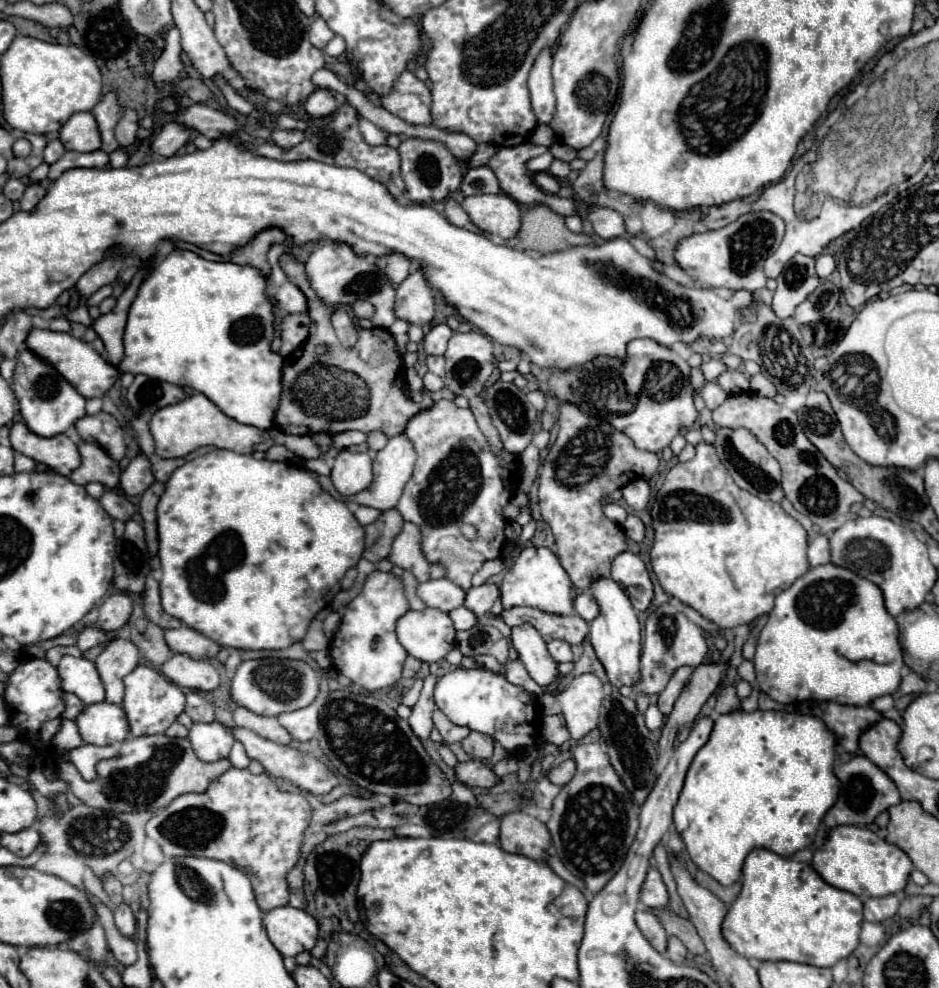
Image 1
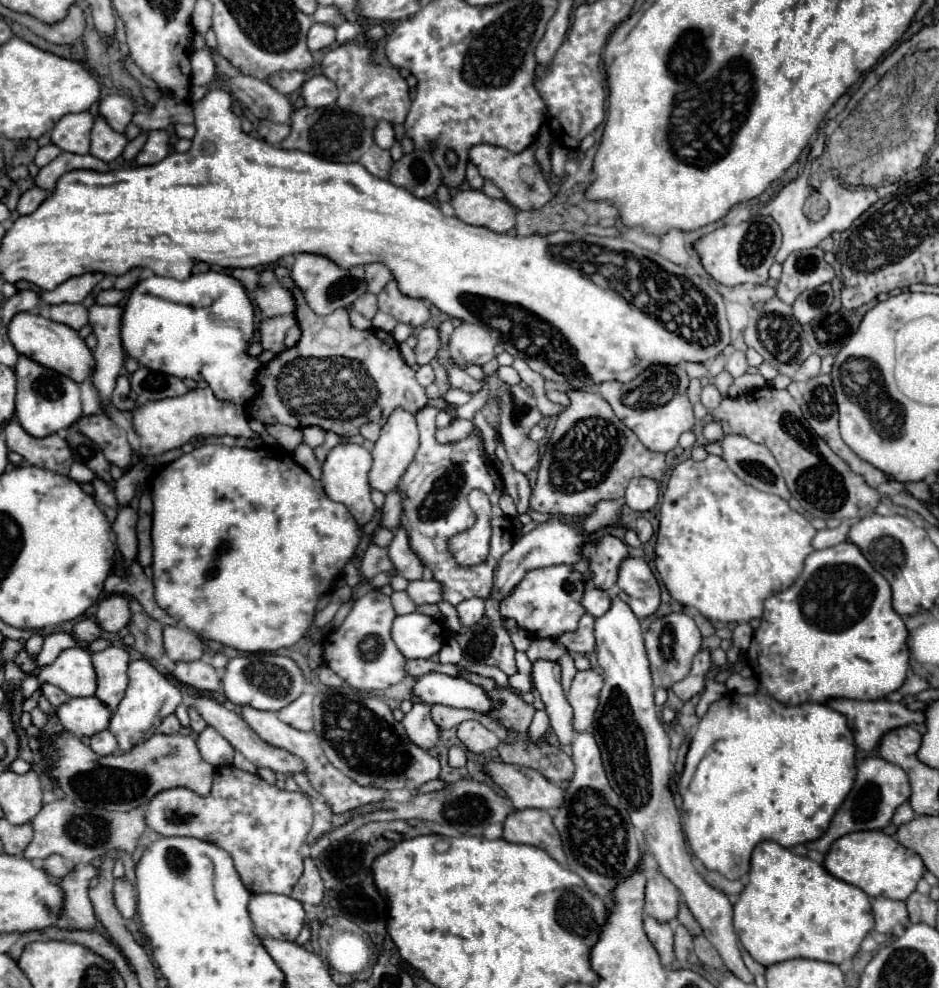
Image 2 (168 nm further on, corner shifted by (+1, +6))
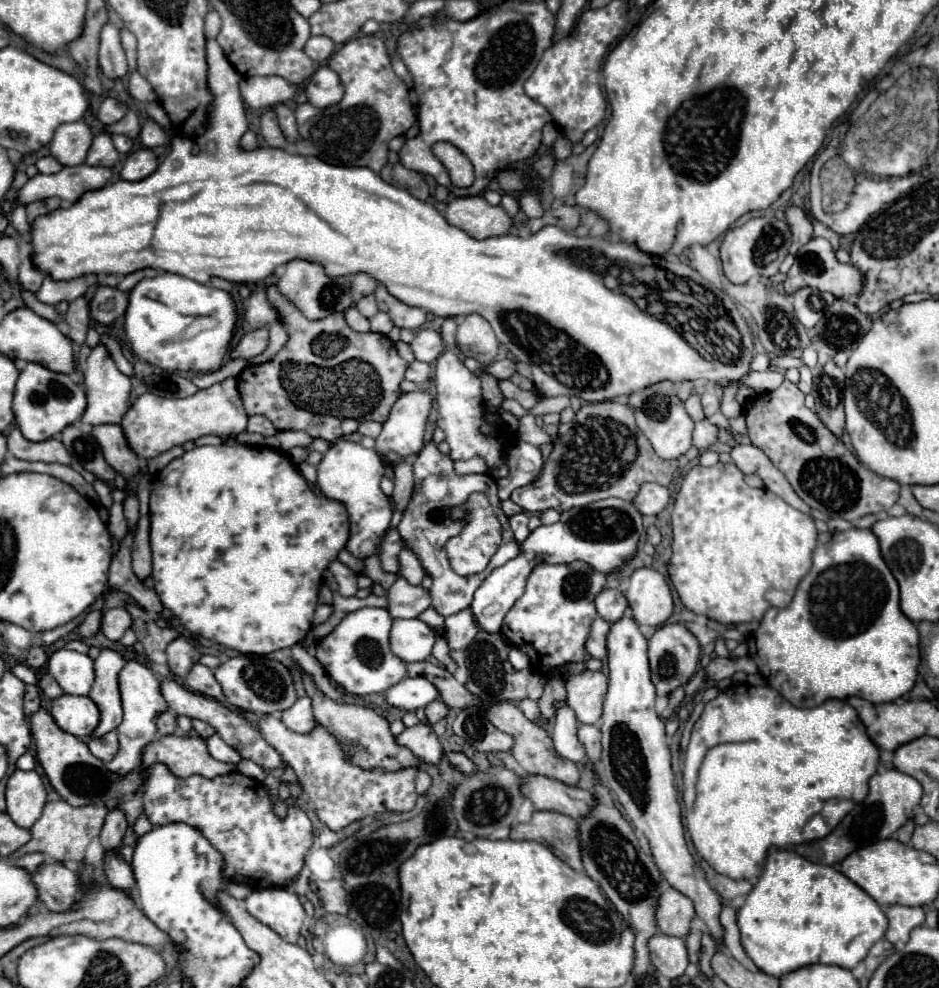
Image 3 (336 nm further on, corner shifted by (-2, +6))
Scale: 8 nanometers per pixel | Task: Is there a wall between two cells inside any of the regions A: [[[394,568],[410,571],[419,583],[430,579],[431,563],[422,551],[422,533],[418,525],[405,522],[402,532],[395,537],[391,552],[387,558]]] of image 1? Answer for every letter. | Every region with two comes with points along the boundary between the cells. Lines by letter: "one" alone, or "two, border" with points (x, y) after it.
A: one

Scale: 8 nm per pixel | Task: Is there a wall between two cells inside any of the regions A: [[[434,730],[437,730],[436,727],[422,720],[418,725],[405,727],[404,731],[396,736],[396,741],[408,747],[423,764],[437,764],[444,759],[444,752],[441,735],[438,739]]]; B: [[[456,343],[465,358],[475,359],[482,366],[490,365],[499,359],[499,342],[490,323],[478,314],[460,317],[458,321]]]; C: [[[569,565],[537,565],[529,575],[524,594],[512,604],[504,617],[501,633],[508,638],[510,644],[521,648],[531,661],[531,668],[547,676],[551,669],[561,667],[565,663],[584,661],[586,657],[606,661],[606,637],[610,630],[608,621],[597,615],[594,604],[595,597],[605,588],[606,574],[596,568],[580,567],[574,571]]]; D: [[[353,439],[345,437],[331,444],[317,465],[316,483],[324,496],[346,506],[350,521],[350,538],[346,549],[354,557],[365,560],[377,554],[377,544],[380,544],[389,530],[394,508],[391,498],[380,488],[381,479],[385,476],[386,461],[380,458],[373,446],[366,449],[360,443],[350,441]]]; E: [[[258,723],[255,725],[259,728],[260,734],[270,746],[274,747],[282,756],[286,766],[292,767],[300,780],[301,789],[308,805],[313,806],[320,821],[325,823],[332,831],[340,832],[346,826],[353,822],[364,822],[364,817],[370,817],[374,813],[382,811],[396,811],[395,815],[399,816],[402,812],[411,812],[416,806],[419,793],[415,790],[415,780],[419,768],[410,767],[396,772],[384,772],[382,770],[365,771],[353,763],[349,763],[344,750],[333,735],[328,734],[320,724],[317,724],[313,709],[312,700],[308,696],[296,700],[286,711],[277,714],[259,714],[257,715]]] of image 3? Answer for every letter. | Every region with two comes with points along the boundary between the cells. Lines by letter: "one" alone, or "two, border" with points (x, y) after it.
A: one
B: one
C: two, border (598, 617), (591, 621), (588, 635), (583, 642), (584, 652), (587, 656)
D: one
E: two, border (279, 713), (279, 718), (296, 732), (305, 733), (316, 723)

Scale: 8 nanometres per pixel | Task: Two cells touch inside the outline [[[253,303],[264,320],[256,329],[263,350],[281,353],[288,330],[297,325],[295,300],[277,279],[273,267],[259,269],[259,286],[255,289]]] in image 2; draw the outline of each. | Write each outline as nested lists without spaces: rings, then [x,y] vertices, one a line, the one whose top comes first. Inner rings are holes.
[[[273,267],[259,269],[259,286],[255,289],[253,303],[264,319],[278,315],[295,314],[295,300],[277,279]]]
[[[295,314],[278,315],[269,319],[264,319],[256,329],[259,335],[259,344],[263,350],[281,353],[285,349],[284,340],[288,330],[297,325]]]

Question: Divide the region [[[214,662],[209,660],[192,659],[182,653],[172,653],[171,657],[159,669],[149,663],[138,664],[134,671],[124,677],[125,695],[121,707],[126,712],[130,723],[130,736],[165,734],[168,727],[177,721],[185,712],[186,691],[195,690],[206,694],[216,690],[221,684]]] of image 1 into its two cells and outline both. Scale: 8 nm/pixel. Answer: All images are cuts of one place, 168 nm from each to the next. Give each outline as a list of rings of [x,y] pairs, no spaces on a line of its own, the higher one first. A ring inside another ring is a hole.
[[[172,653],[158,670],[180,688],[206,694],[216,690],[223,680],[214,665],[210,665],[213,663],[209,660],[192,659],[182,653]]]
[[[149,663],[138,664],[134,671],[124,677],[125,695],[121,707],[130,723],[130,736],[165,734],[168,727],[185,712],[186,690],[167,679],[163,673]]]

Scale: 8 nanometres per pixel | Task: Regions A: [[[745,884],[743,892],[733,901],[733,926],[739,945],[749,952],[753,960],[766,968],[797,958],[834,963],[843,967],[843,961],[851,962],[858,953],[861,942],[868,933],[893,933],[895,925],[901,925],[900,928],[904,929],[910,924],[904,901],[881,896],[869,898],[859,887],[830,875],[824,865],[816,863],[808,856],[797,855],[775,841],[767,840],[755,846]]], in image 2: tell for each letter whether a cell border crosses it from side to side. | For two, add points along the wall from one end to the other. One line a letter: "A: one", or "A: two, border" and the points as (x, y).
A: two, border (870, 898), (872, 915), (873, 931)

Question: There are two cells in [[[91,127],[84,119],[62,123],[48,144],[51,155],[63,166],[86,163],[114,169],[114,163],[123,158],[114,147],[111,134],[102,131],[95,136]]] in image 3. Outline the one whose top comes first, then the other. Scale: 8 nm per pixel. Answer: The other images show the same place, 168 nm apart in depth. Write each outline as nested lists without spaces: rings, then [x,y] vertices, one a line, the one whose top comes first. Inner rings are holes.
[[[84,119],[62,123],[48,144],[51,155],[63,166],[85,163],[95,136],[91,127]]]
[[[106,131],[96,134],[94,140],[92,140],[92,146],[90,146],[85,163],[114,169],[114,163],[118,159],[120,163],[123,158],[114,147],[111,134],[106,133]]]

